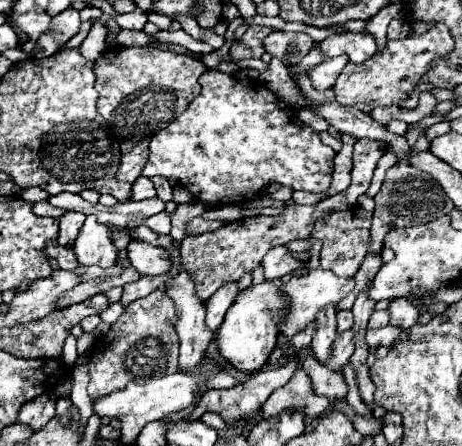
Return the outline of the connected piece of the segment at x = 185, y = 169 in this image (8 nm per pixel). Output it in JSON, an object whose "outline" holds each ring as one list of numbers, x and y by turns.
{"outline":[[205,71,199,83,203,85,203,91,191,101,185,113,153,135,149,143,149,159,141,176,175,177,197,201,211,207,250,201,261,189,273,183,287,185,293,191,321,193,329,189,335,151,323,145,319,133,299,121,295,111,277,99,277,95,261,81,227,75,223,71]]}

